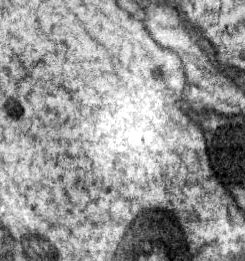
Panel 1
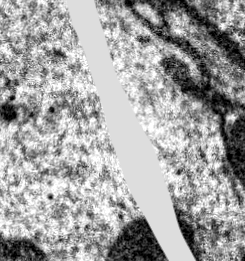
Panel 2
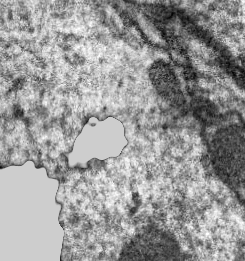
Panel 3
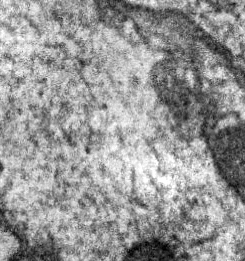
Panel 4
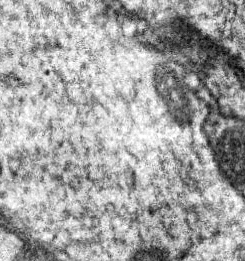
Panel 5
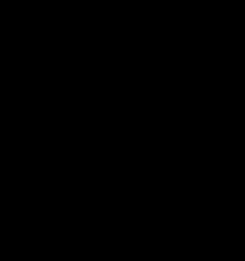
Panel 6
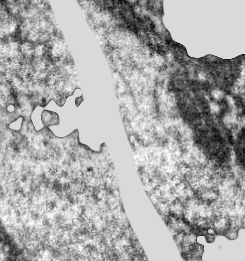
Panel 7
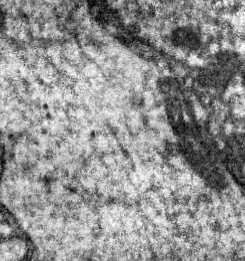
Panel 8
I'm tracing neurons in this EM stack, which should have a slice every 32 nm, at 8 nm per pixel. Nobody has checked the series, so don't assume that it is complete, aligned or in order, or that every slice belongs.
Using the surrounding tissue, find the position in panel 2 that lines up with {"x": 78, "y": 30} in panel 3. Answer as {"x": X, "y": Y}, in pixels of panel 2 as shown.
{"x": 66, "y": 35}

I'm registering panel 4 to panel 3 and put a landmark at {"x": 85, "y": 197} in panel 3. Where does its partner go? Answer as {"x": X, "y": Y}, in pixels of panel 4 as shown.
{"x": 85, "y": 197}

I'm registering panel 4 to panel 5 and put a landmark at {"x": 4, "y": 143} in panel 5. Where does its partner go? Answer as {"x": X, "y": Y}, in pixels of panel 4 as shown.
{"x": 4, "y": 143}

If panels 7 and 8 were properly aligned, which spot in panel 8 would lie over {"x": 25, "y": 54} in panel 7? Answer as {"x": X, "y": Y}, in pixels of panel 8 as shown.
{"x": 37, "y": 50}

